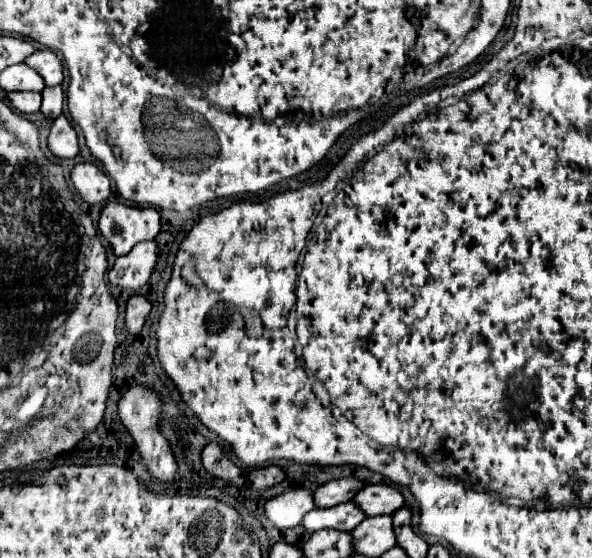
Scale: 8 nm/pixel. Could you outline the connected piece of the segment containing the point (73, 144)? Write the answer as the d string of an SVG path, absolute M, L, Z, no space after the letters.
M64 115L54 119L52 123L48 135L48 147L60 159L74 159L78 155L78 135Z

